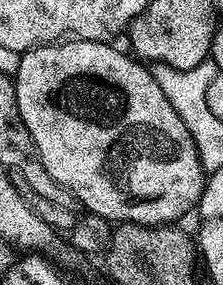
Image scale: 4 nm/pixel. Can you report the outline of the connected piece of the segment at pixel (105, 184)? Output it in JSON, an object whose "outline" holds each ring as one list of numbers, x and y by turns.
{"outline":[[55,42,52,46,37,46,26,50,17,59,17,99,19,100,19,116,23,116,23,124,27,124,27,132,31,132,31,140,35,140,35,148,43,168,51,175,51,180,59,180,63,188,67,188,77,198,78,203,88,213,98,214,114,224,137,222,141,226,164,226,176,223,189,209,196,207,205,191,206,171,201,168,197,149,187,132,183,120,179,120,179,112,171,108,171,100,163,96,163,88,155,80,152,69,144,61,116,50,116,45,108,42]]}

